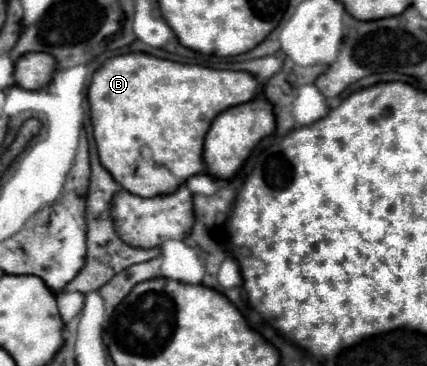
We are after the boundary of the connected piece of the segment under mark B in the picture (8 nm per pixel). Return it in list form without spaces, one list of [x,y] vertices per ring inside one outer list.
[[[122,54],[104,62],[92,76],[88,86],[90,120],[94,126],[94,140],[98,146],[100,164],[112,172],[112,178],[130,194],[154,198],[176,192],[190,176],[206,170],[202,160],[204,136],[216,118],[230,106],[250,102],[256,96],[256,80],[248,72],[212,70],[196,64],[180,64],[172,60],[154,58],[150,54]]]

